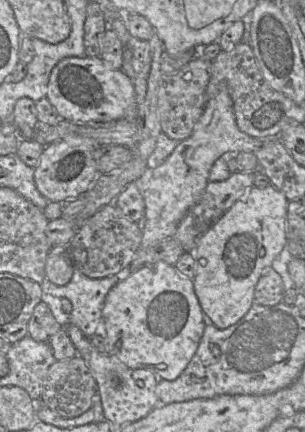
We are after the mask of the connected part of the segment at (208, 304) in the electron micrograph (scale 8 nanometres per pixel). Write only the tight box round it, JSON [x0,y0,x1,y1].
[193,185,289,329]

